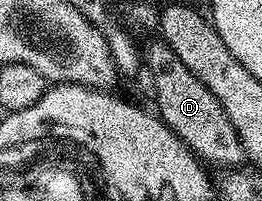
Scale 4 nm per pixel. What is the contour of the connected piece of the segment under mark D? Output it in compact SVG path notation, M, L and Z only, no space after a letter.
M155 42L143 48L142 58L147 73L152 74L152 87L156 90L155 110L161 121L205 164L224 167L220 169L239 168L246 159L242 141L230 123L230 117L226 117L226 109L222 109L218 97L214 97L204 82L178 61L178 53L174 53L170 45Z

